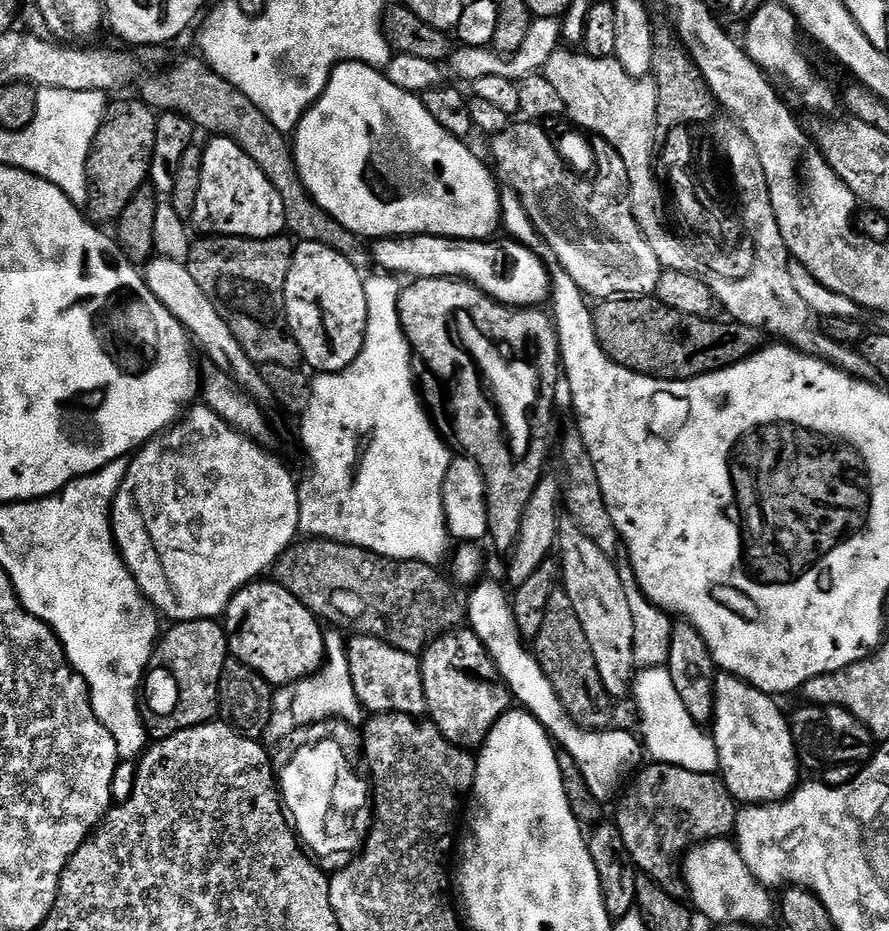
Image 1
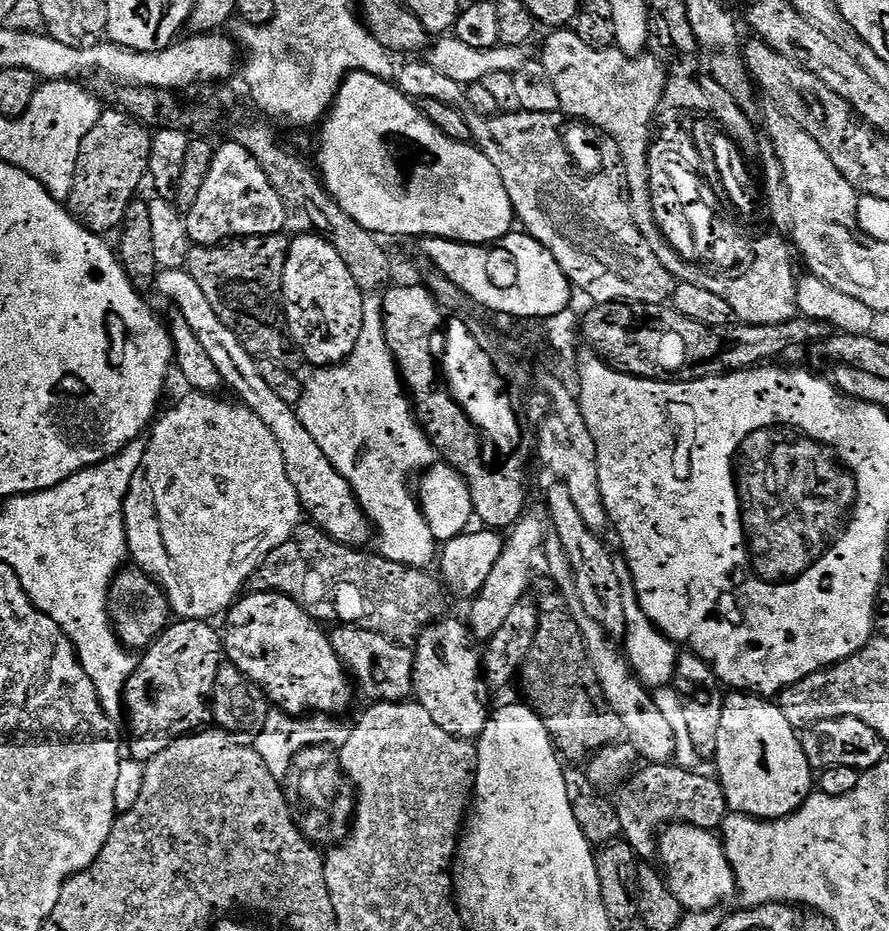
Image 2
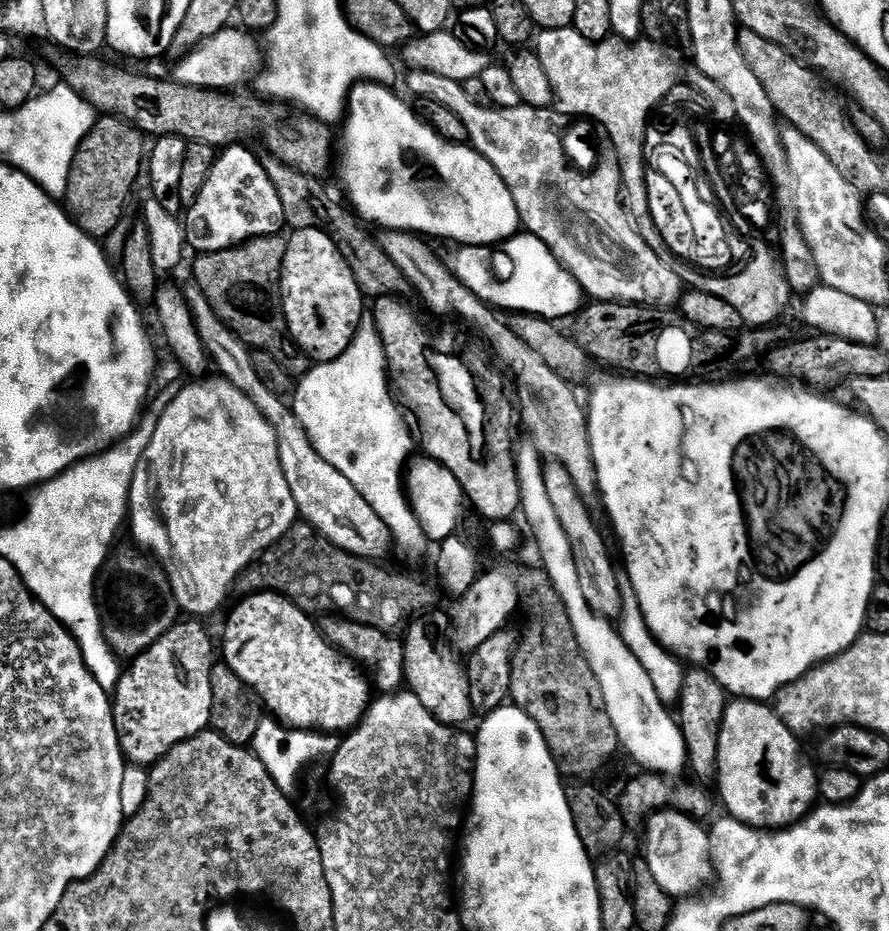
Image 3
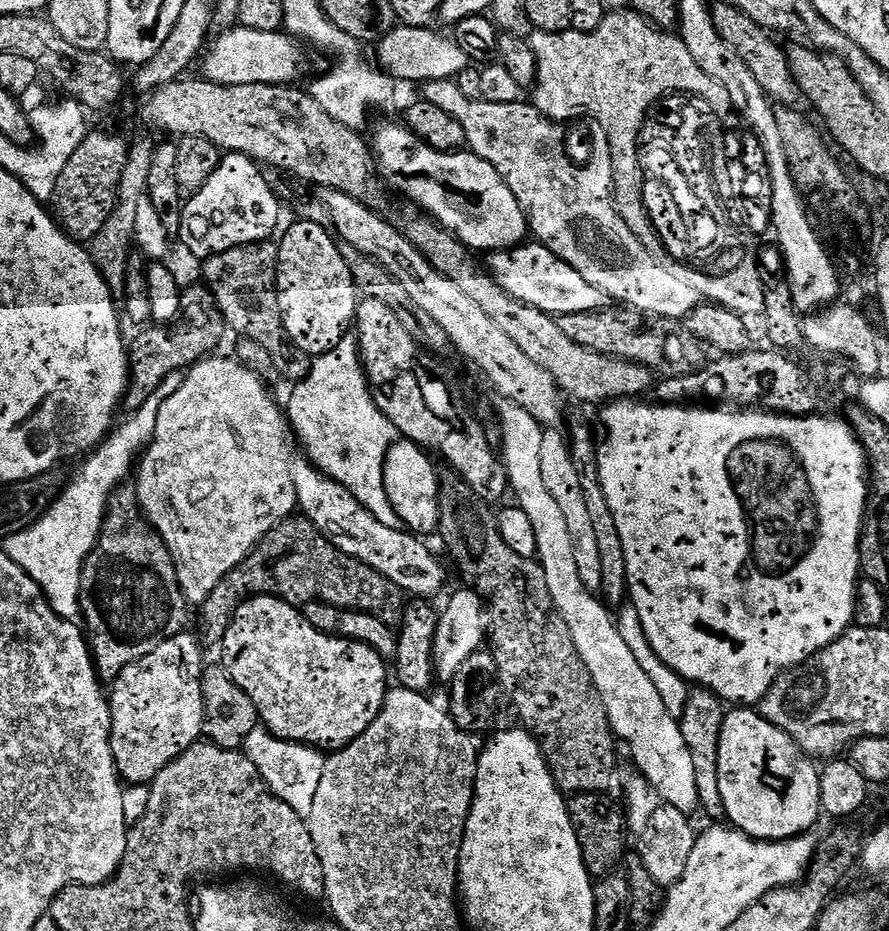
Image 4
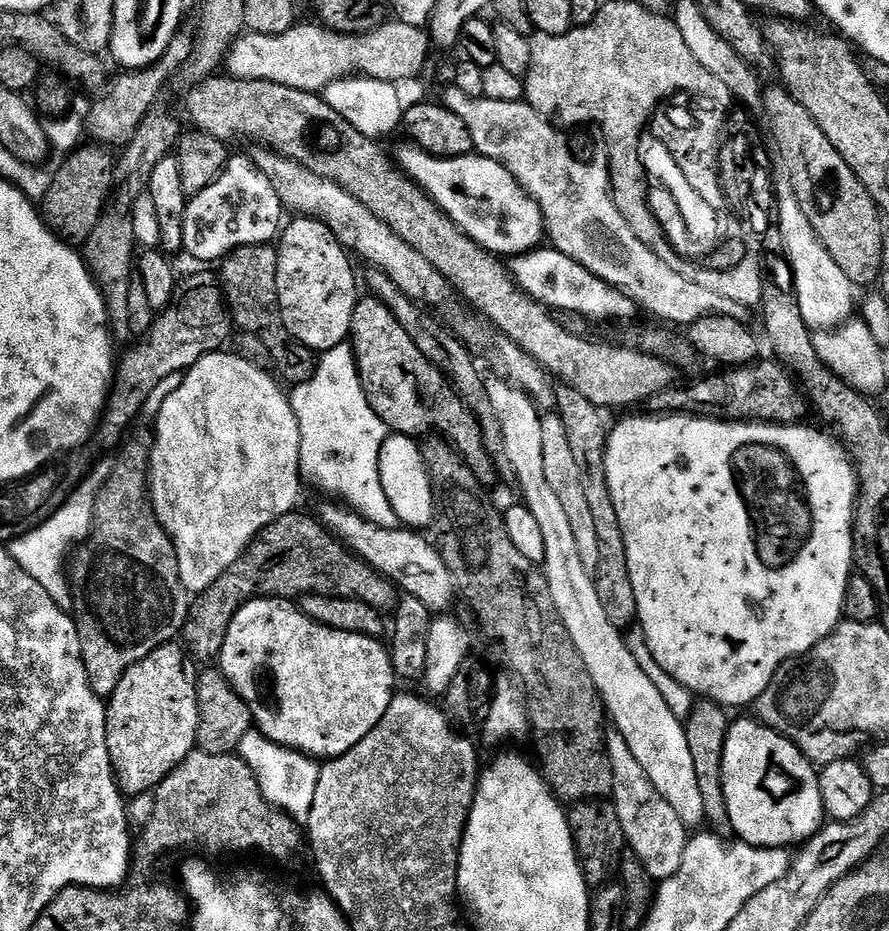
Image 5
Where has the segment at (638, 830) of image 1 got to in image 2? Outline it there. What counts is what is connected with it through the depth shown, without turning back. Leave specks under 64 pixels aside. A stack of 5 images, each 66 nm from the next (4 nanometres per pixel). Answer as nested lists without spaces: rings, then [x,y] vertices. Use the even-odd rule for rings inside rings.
[[[675,762],[651,763],[639,769],[627,781],[628,793],[624,801],[616,808],[616,817],[620,819],[620,831],[623,839],[631,846],[637,857],[657,855],[654,841],[658,832],[655,828],[669,825],[689,824],[694,828],[716,830],[724,823],[730,809],[721,790],[719,779],[700,772],[691,772],[688,768],[679,768]]]

